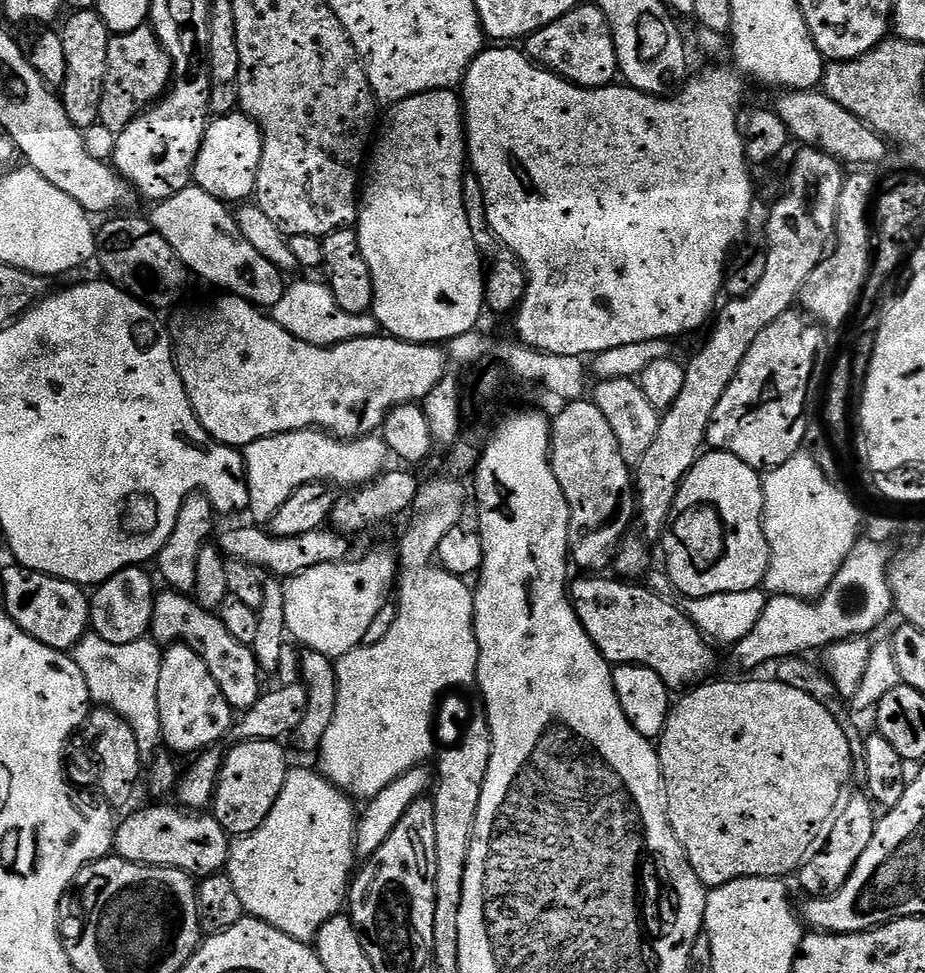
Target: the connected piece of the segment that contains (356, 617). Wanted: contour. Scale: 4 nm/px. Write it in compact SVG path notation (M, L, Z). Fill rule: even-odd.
M368 552L361 560L345 559L338 564L323 564L310 570L302 570L297 576L283 581L286 594L286 626L289 637L310 652L317 652L329 658L339 658L361 647L366 638L366 630L374 623L378 610L389 603L394 585L398 580L398 560L388 552Z

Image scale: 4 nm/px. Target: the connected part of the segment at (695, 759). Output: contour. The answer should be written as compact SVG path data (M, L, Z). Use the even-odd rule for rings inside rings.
M716 680L701 683L693 687L680 701L675 701L674 707L668 713L668 724L658 741L660 754L660 775L662 777L662 795L668 809L668 821L688 855L694 874L704 884L705 889L721 888L726 882L741 880L747 876L754 878L770 878L779 880L788 878L795 873L800 865L808 859L813 851L812 843L816 835L833 819L834 813L841 807L840 795L848 784L848 779L854 776L850 742L847 741L843 728L833 714L822 706L817 699L796 690L792 686L779 682L772 684L735 684L732 680Z

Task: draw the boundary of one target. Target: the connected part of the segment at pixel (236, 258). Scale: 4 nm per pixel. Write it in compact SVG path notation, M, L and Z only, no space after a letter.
M195 186L183 188L169 200L161 200L150 215L152 229L174 248L193 277L213 284L224 294L241 296L261 310L270 310L282 302L285 273L274 267L238 230L233 209L225 201L206 194Z

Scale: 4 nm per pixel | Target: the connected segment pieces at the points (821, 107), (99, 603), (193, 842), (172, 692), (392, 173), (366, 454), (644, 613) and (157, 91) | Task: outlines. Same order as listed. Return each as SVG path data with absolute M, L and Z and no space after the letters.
M785 91L777 96L780 97L774 104L774 111L782 118L782 122L786 122L789 137L793 141L801 140L801 145L820 148L848 166L876 164L887 154L889 145L884 137L879 136L866 122L850 114L850 110L838 106L838 102L834 102L834 98L827 96L824 91Z
M140 566L123 568L110 579L95 585L88 601L88 619L91 631L99 638L117 646L125 646L149 635L158 588L152 585L151 578L144 571Z
M179 807L176 808L140 808L137 812L129 811L129 816L121 824L119 821L114 828L115 855L131 864L182 870L193 878L223 873L230 847L228 831L217 822L215 815L185 814Z
M169 644L163 649L158 681L158 711L162 744L172 754L199 754L215 748L223 736L231 733L234 723L234 710L230 702L226 702L226 694L222 694L218 682L214 682L210 666L206 666L206 662L202 662L202 658L198 658L198 654L194 654L194 650L185 644Z
M439 88L433 92L423 92L422 94L414 94L405 100L395 101L391 105L392 108L388 112L388 117L383 117L382 127L379 129L378 135L375 137L374 143L370 148L370 155L366 160L366 171L362 176L362 191L358 196L358 219L354 225L354 231L358 238L358 246L362 250L362 258L366 258L366 266L370 266L370 274L372 275L372 306L370 309L371 315L376 317L381 329L387 335L392 336L396 340L408 340L412 344L435 344L439 345L441 342L447 342L458 338L462 334L473 331L477 327L476 324L480 320L480 315L485 315L486 305L484 303L484 261L480 259L480 251L474 242L474 234L470 230L470 222L466 218L466 206L464 205L464 177L466 175L466 133L464 131L464 110L462 107L462 100L453 89Z
M315 428L262 438L247 445L242 455L244 470L248 473L247 511L252 512L251 519L256 522L271 521L278 506L282 506L282 502L286 502L286 498L290 498L290 494L302 486L321 482L329 486L366 485L385 471L384 463L390 460L388 447L379 435L361 436L358 440L339 440Z
M584 574L579 577L581 580L573 579L570 584L574 610L586 630L586 634L590 634L590 642L594 642L594 646L598 646L602 658L606 658L608 663L613 666L618 664L646 666L650 670L654 670L654 674L658 674L658 678L662 678L662 682L666 682L669 690L684 687L687 689L697 682L707 681L713 675L711 672L712 667L716 664L715 650L717 651L717 649L713 647L708 637L700 633L698 626L694 626L694 622L681 605L679 608L678 605L663 600L658 593L651 592L648 588L635 588L632 585L635 583L621 582L616 578L607 580L606 577L607 575L604 574Z
M151 26L113 35L108 41L98 123L117 134L126 130L130 122L137 120L169 91L172 81L172 59Z

